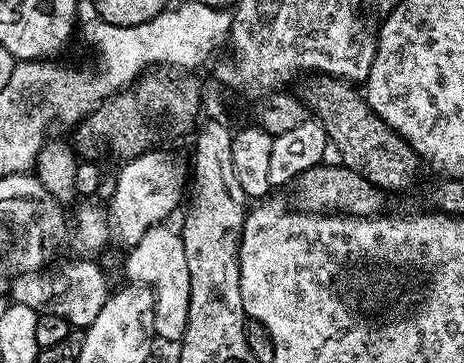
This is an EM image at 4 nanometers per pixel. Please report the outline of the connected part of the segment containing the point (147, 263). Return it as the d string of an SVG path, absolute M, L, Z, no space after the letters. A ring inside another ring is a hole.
M166 223L150 228L136 244L130 245L127 256L128 281L146 286L155 298L155 336L158 339L178 342L185 334L189 318L189 266L182 256L183 238L178 231L167 228ZM163 252L175 252L172 260L163 264Z

